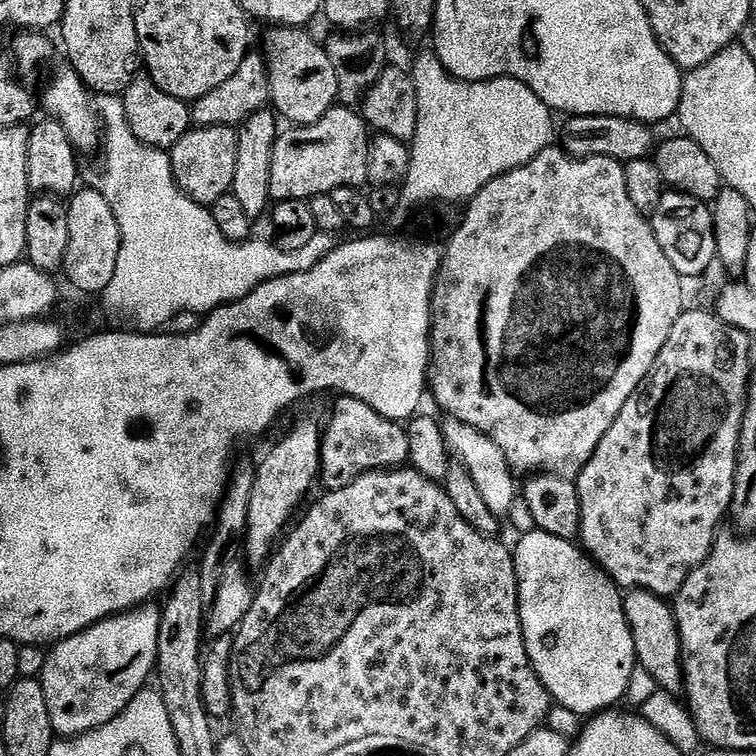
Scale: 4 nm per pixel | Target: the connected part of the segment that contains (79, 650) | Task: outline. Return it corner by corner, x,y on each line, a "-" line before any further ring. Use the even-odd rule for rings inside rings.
141,606
130,612
120,612
90,625
86,630
59,641
45,655
44,670
38,679
44,685
46,706
50,710
52,731
60,738
75,738
101,728
115,718
145,687
148,675
153,675
158,654
158,632
161,609

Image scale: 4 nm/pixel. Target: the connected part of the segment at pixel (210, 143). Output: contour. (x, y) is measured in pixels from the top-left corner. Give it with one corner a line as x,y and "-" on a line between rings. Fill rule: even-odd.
193,127
171,148
172,173
184,195
201,206
211,206
218,198
229,195
234,182
237,133
231,127

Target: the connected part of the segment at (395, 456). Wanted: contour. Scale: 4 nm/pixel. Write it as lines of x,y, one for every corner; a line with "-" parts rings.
344,394
337,400
340,401
333,406
332,417
323,425
318,480
325,489
350,486
350,482
367,472
395,470
408,464
406,431
397,421
378,414
378,410
356,396

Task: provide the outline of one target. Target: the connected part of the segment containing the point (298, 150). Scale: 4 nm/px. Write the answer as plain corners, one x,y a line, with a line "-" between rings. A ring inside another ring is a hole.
337,106
318,122
301,124
281,131
276,137
270,162
270,194
272,200
311,200
313,196
327,196
342,186
360,188
368,184
368,145
370,129
359,111
348,106

